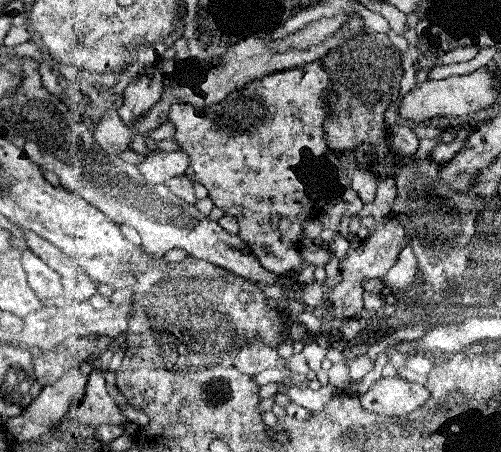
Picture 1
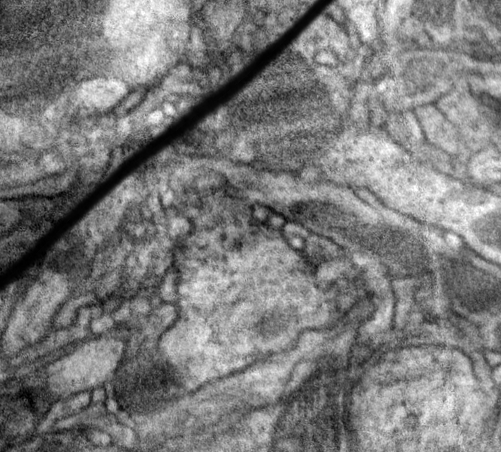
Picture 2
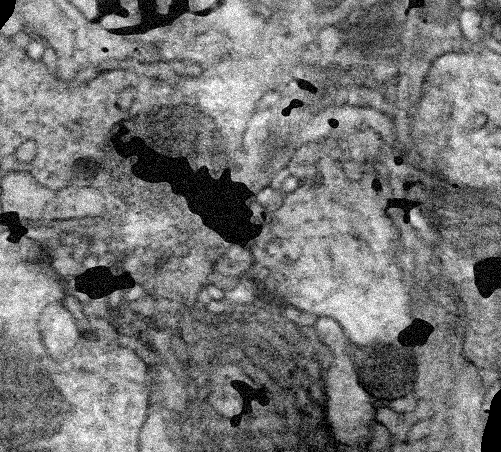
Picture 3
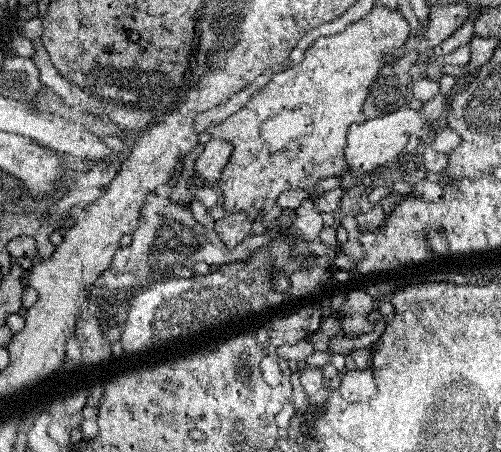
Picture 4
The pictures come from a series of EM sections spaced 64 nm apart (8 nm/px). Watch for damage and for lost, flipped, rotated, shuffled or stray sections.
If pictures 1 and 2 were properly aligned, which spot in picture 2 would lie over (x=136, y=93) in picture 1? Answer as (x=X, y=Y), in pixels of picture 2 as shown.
(x=382, y=332)

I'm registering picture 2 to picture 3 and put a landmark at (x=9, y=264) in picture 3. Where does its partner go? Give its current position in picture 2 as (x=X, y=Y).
(x=157, y=23)

